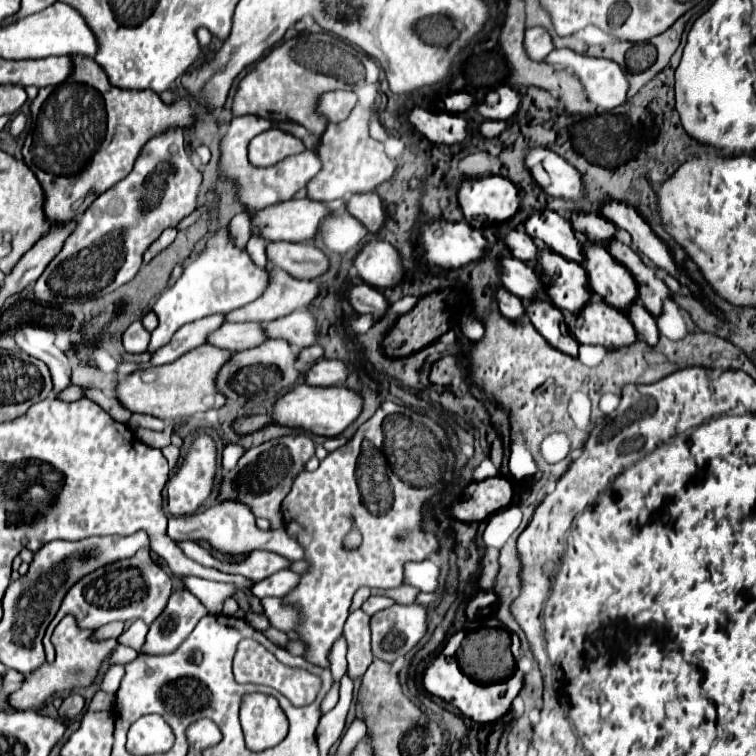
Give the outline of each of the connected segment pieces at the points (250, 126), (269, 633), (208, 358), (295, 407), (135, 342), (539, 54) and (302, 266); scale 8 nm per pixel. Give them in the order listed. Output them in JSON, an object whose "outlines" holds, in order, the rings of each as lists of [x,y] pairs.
{"outlines":[[[[235,116],[229,124],[229,130],[227,134],[223,136],[221,140],[221,172],[229,178],[233,178],[239,186],[239,196],[241,196],[241,202],[247,206],[247,208],[265,208],[265,206],[273,206],[277,202],[287,202],[287,200],[293,200],[293,196],[307,186],[307,182],[317,176],[317,172],[321,170],[321,160],[317,158],[317,152],[315,152],[316,146],[319,143],[319,138],[312,135],[303,126],[295,123],[286,123],[287,132],[300,138],[307,150],[297,154],[297,156],[291,156],[279,164],[275,164],[273,168],[255,168],[249,164],[247,160],[247,146],[249,146],[249,140],[251,136],[257,136],[259,134],[259,118],[255,116]]],[[[270,626],[266,631],[263,631],[263,634],[267,636],[271,642],[281,647],[285,647],[289,641],[288,636],[284,632],[277,630],[272,626]]],[[[203,344],[193,348],[191,352],[183,354],[171,364],[163,366],[147,366],[143,370],[133,372],[127,380],[121,380],[117,386],[117,398],[125,408],[131,412],[151,414],[161,420],[177,420],[177,418],[189,418],[197,412],[207,412],[211,408],[225,406],[227,398],[217,390],[217,374],[225,362],[233,358],[233,352],[215,348],[211,344]]],[[[299,384],[291,392],[287,392],[277,404],[273,416],[251,416],[251,418],[241,418],[235,424],[235,430],[239,434],[249,434],[259,428],[263,428],[269,422],[277,422],[283,426],[299,426],[307,432],[321,434],[321,436],[339,436],[351,422],[357,420],[357,416],[363,410],[363,396],[355,390],[349,390],[345,386],[309,386],[309,384]]],[[[133,322],[123,334],[123,346],[129,354],[143,354],[149,346],[149,332],[143,328],[141,322]]],[[[535,26],[525,32],[525,50],[531,60],[545,60],[545,56],[555,50],[555,46],[549,32],[541,26]]],[[[271,242],[267,244],[267,258],[293,278],[313,280],[329,270],[329,258],[323,250],[303,242]]]]}

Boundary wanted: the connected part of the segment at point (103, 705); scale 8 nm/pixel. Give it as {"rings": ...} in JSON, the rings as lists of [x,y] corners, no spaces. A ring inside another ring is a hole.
{"rings":[[[99,690],[91,704],[89,704],[89,710],[113,710],[113,702],[115,702],[115,694],[109,694],[109,692],[103,692]]]}

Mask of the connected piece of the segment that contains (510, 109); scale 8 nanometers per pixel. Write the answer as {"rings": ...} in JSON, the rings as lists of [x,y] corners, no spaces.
{"rings":[[[501,86],[497,92],[499,102],[495,106],[479,106],[479,114],[489,120],[509,120],[517,112],[517,106],[521,106],[521,96],[517,96],[517,90],[511,86]]]}

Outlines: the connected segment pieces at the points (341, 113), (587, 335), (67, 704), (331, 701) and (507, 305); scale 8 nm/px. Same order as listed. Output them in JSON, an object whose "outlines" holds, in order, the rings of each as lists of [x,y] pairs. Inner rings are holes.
{"outlines":[[[[347,90],[325,92],[317,100],[317,112],[325,116],[327,124],[335,124],[335,122],[345,120],[355,104],[357,104],[355,92],[347,92]]],[[[591,300],[585,310],[573,314],[569,328],[579,344],[619,350],[637,342],[637,332],[629,318],[601,300]]],[[[69,694],[69,696],[63,700],[61,708],[59,708],[59,716],[61,716],[63,720],[75,720],[75,718],[81,716],[83,706],[85,706],[85,700],[83,700],[79,694]]],[[[334,683],[331,690],[328,692],[327,696],[323,699],[321,703],[322,713],[326,713],[329,710],[333,709],[337,704],[339,699],[339,683]]],[[[505,288],[497,290],[497,304],[499,304],[501,314],[507,320],[521,322],[525,318],[525,306],[523,306],[523,302],[515,294],[509,294],[509,290],[505,290]]]]}

